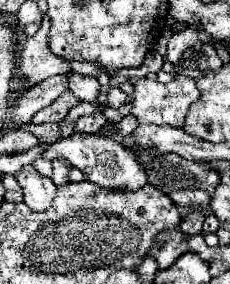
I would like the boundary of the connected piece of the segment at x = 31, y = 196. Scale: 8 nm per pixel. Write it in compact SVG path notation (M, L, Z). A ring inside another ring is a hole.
M32 165L22 167L16 173L18 185L24 191L24 203L32 209L32 211L46 211L56 195L56 187L52 183L52 179L40 175Z

